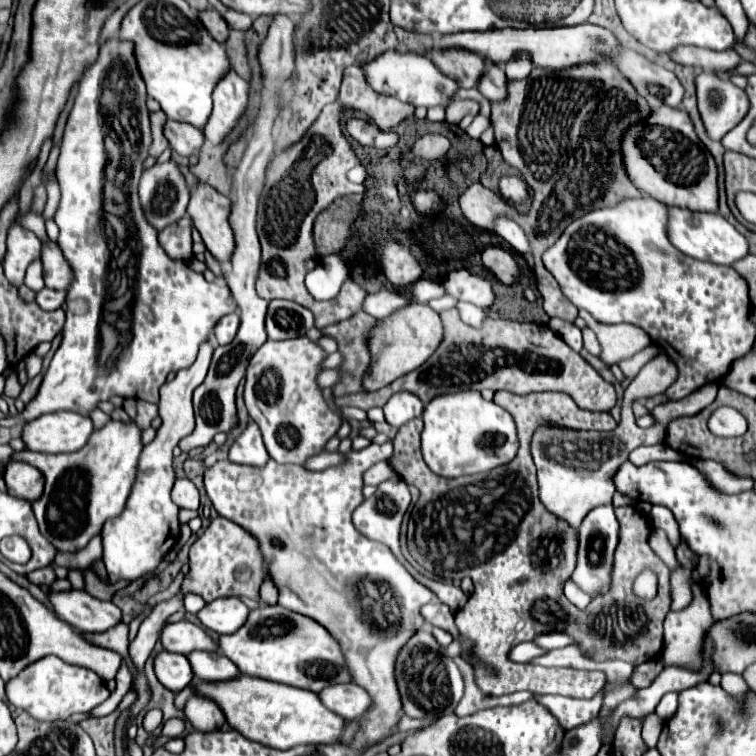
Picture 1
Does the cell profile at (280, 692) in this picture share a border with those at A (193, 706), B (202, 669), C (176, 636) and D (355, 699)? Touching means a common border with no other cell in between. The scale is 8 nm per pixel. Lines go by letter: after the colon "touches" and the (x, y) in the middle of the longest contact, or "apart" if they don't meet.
A: touches (215, 705)
B: touches (216, 681)
C: apart
D: touches (327, 707)

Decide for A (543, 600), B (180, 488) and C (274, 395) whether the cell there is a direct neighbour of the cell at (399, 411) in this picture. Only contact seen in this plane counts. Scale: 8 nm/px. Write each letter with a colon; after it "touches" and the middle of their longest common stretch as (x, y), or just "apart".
A: touches (409, 420)
B: apart
C: apart

